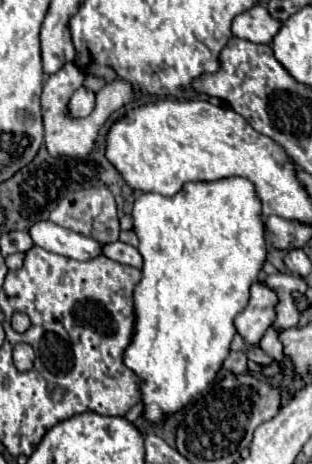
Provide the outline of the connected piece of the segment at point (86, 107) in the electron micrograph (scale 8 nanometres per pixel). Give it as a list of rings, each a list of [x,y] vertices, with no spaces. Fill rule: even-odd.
[[[86,86],[78,88],[70,98],[70,116],[86,118],[94,110],[94,100],[96,100],[96,96],[90,88],[86,88]]]

